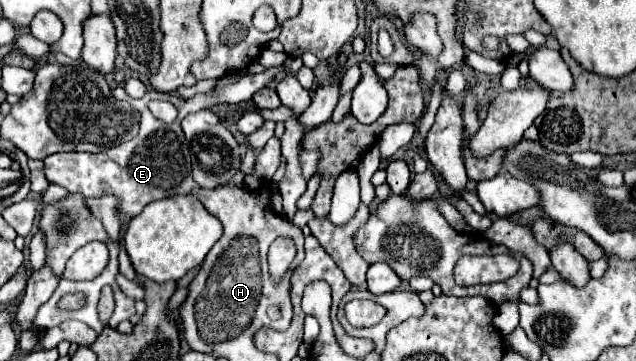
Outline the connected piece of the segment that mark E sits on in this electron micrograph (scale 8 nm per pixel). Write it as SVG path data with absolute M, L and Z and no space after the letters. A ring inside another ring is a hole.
M272 67L272 69L266 69L258 75L244 75L238 83L224 87L220 97L204 93L204 95L196 95L192 99L182 99L176 93L160 93L160 91L150 89L142 99L132 99L126 95L126 91L122 87L116 87L112 91L112 95L116 99L128 101L134 109L140 111L140 115L142 115L140 135L136 135L134 139L130 139L126 143L120 143L118 147L104 149L100 153L54 153L54 155L44 159L46 179L50 183L64 187L70 193L78 191L86 197L100 197L104 193L118 195L122 199L120 211L128 213L130 217L138 215L148 203L152 203L156 199L164 199L164 197L172 197L172 195L186 195L194 189L194 181L190 175L190 147L186 147L186 137L184 137L184 131L180 127L180 121L188 113L196 113L200 109L206 109L206 107L212 107L218 103L250 101L256 91L266 87L280 73L284 73L284 67ZM152 99L170 101L178 109L178 117L172 125L162 123L160 119L156 119L150 113L148 101L152 101Z

